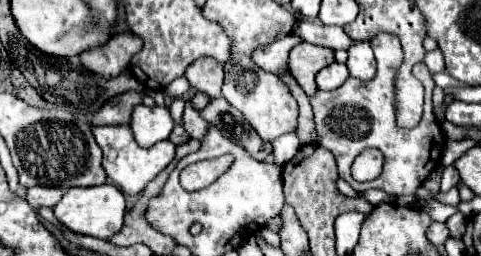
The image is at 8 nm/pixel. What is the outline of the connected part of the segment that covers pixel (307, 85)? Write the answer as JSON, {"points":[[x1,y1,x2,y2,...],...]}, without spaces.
{"points":[[302,42,290,50,288,70,307,96,312,97,317,90,316,74,332,62,334,62,334,54,330,48]]}

